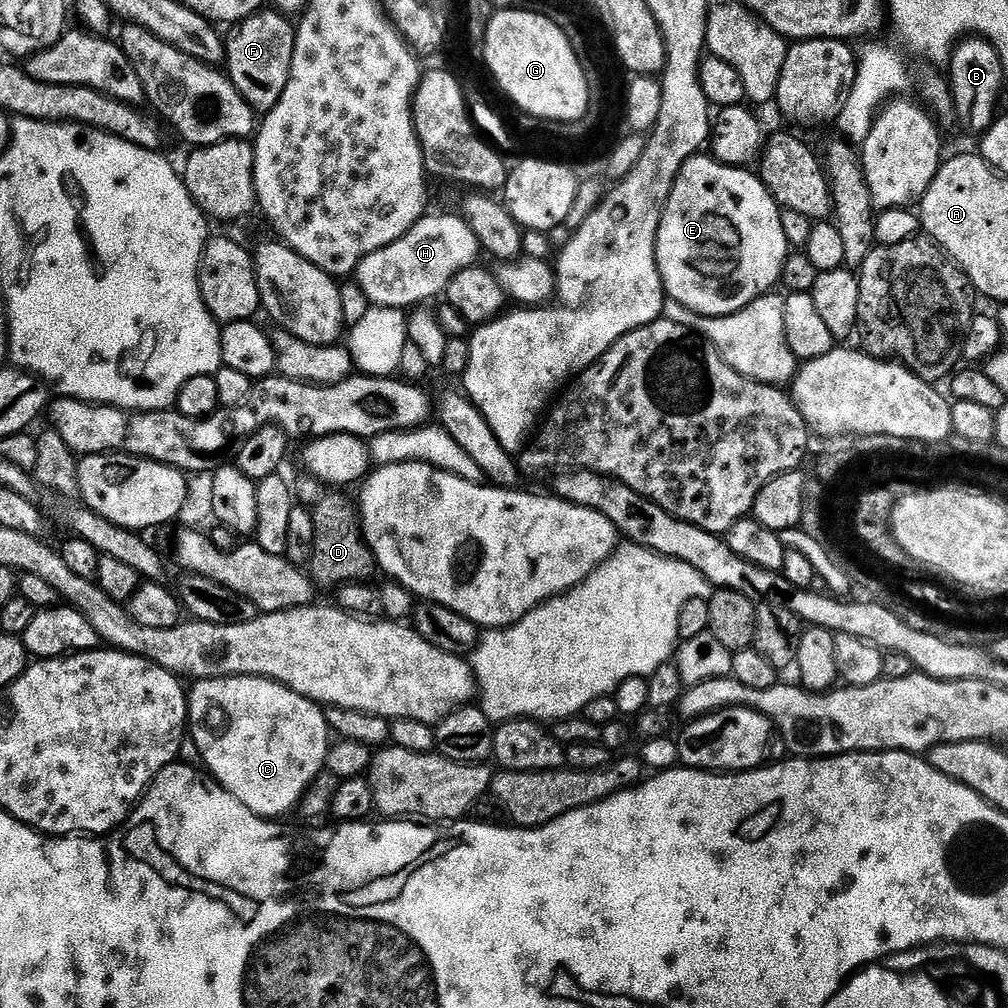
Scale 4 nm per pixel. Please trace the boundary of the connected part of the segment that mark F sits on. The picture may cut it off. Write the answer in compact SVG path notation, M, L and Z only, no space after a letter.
M261 10L255 12L253 16L247 16L229 32L232 33L227 33L224 46L226 74L234 82L238 94L242 94L242 98L246 98L246 102L256 113L267 114L271 108L278 106L278 102L290 82L290 66L294 62L294 42L296 41L296 28L293 21L283 12Z

